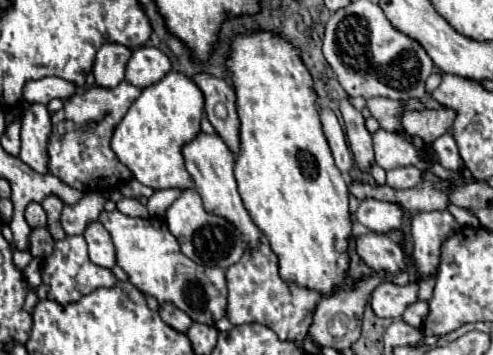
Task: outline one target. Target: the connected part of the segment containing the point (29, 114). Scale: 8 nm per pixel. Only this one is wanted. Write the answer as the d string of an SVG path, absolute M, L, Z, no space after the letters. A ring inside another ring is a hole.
M32 104L22 112L22 150L20 160L34 172L46 174L46 142L52 132L50 112L44 104Z

